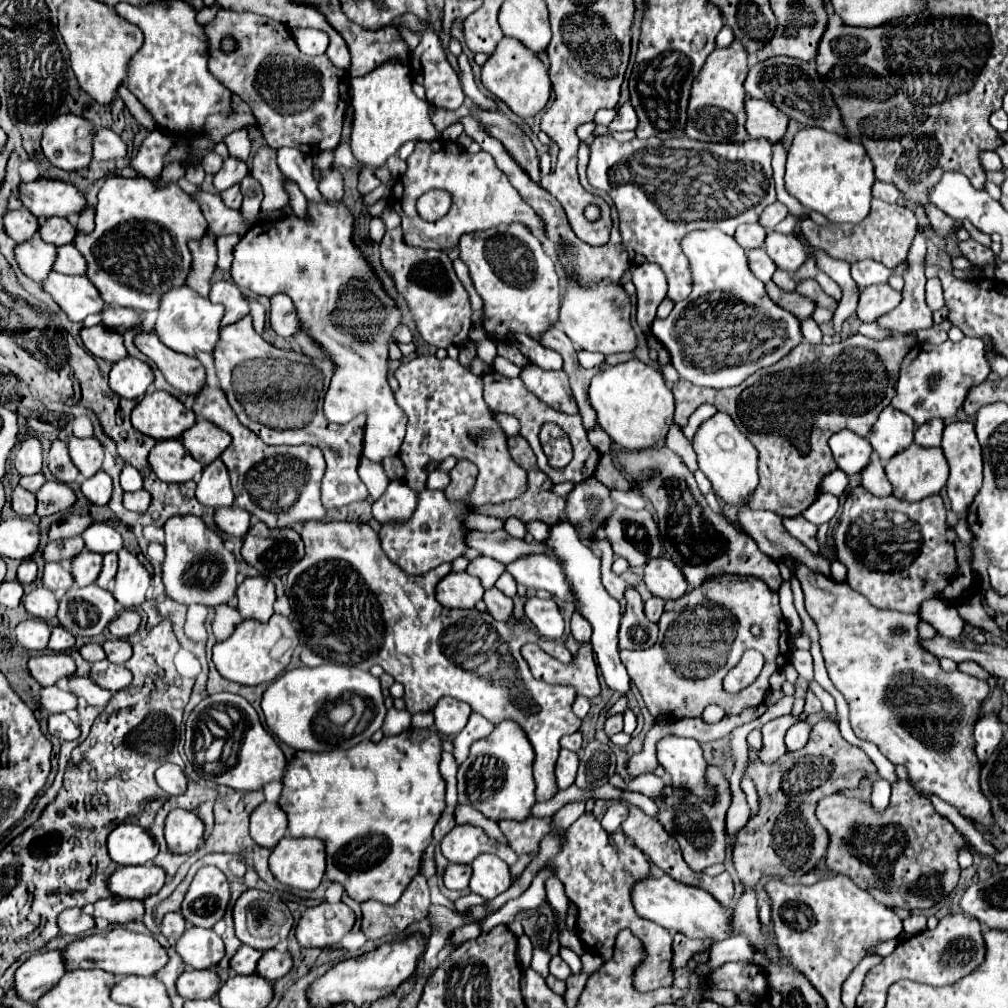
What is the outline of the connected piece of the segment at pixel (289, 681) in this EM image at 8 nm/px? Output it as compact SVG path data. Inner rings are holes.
M323 664L317 668L295 668L281 674L271 686L265 690L261 708L265 714L267 728L287 746L295 750L317 750L317 736L313 736L313 718L321 707L339 698L345 692L355 692L373 706L373 732L381 729L387 709L384 705L385 698L382 694L379 678L363 672L359 668L343 668L335 664Z

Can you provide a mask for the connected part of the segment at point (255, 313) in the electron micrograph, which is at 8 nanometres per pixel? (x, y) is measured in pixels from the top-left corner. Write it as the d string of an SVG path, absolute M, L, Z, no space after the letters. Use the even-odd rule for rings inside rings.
M247 296L247 300L249 300L249 304L251 304L253 326L255 326L255 330L261 334L261 332L263 332L263 328L265 328L265 308L263 308L263 306L261 306L261 302L259 302L257 298L253 298L253 296Z

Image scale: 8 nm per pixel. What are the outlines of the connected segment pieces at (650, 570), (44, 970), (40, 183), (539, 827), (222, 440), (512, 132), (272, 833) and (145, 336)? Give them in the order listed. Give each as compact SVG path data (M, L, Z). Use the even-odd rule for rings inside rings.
M669 558L649 562L643 572L643 582L653 596L663 600L677 600L687 592L687 582L681 570L677 570Z
M47 950L33 954L15 972L15 992L27 1002L37 1002L67 972L63 950Z
M41 178L31 184L21 184L21 202L39 220L53 216L79 216L87 208L87 200L81 190L69 182Z
M527 818L525 822L499 822L501 832L505 834L509 846L517 854L539 854L541 840L553 832L551 824L545 818Z
M197 420L195 426L181 436L181 442L185 444L185 448L191 452L195 460L207 466L229 448L231 438L229 434L225 434L225 430L217 428L213 422Z
M473 106L473 114L477 116L485 132L497 138L505 146L509 156L527 172L527 176L535 184L539 184L539 158L531 140L519 130L519 126L515 126L511 120L495 110L483 110L479 106Z
M263 802L251 814L251 838L265 848L273 848L287 834L287 814L277 802Z
M149 332L139 334L135 338L135 344L157 364L157 368L163 372L163 376L173 388L191 396L197 396L203 390L207 372L197 358L189 358L185 354L169 350L157 336Z

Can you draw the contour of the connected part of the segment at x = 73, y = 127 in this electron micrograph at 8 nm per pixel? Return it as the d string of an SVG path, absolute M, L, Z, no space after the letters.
M63 114L45 128L41 148L55 168L81 170L93 160L95 134L97 128L89 120L77 114Z

